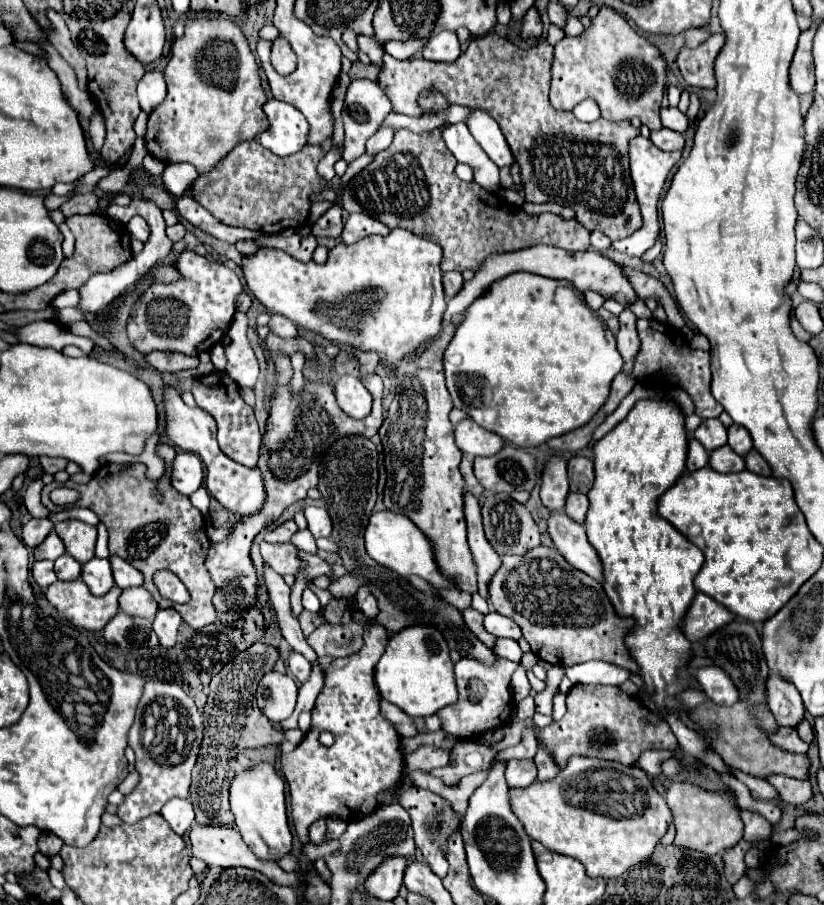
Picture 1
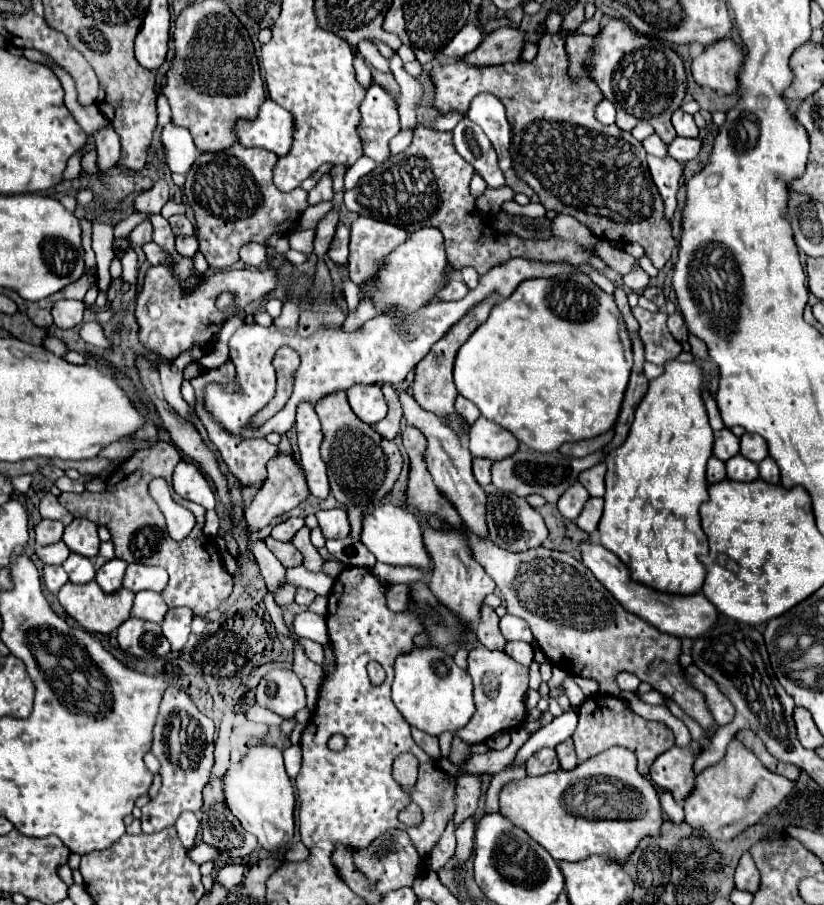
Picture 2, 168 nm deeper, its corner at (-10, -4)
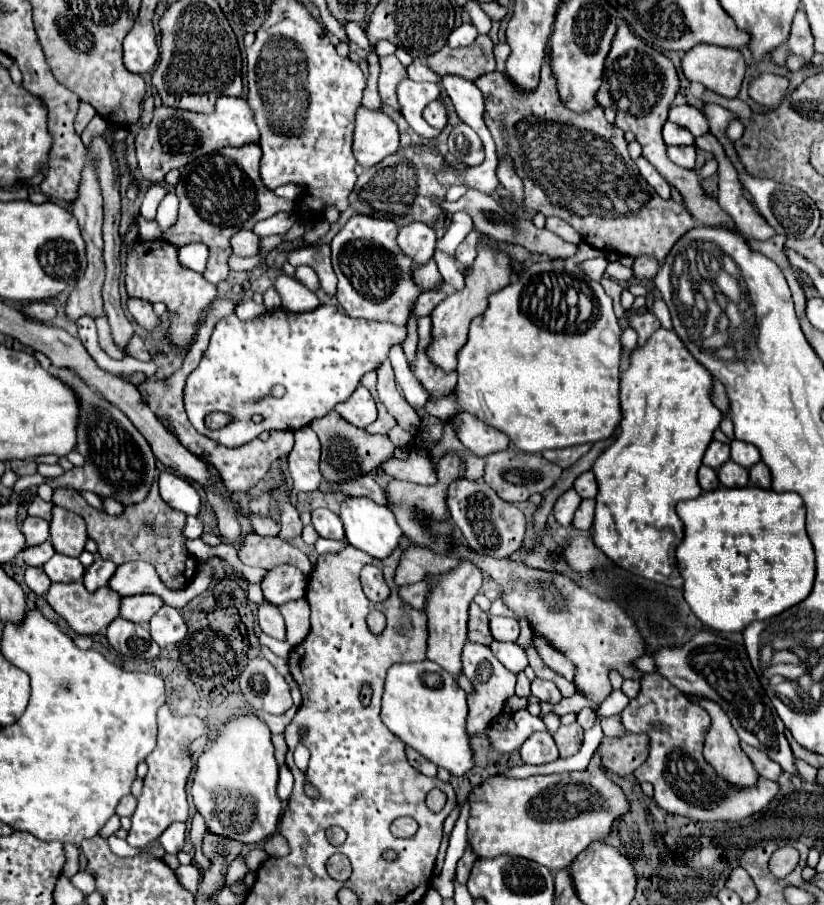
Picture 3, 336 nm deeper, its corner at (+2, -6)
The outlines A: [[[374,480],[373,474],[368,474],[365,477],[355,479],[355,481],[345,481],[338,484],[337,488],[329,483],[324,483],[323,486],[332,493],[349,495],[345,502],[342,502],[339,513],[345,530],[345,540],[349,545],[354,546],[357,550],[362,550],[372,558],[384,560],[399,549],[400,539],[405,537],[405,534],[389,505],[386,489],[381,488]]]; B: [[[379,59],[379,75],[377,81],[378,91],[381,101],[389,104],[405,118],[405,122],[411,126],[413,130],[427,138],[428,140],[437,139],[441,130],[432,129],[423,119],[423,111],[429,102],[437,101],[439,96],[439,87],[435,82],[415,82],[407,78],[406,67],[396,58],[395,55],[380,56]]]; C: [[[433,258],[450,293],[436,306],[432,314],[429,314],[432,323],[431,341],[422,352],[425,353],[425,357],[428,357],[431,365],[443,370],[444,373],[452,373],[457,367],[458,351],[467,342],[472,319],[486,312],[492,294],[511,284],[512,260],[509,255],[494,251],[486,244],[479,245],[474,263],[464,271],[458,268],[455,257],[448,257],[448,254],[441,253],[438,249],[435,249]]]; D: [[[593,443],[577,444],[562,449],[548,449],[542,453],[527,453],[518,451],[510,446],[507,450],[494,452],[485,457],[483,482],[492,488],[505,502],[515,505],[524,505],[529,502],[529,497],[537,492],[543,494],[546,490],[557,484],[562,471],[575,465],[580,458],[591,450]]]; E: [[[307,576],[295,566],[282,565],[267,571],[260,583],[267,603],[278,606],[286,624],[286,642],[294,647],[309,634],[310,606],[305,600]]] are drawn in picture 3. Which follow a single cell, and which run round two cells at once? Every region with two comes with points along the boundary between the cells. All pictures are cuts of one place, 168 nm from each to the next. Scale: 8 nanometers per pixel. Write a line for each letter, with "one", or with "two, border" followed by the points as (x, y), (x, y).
A: two, border (349, 497), (370, 497), (379, 505), (389, 506)
B: two, border (406, 77), (395, 87), (398, 109)
C: two, border (464, 271), (464, 284), (459, 290), (452, 290), (450, 292)
D: two, border (541, 455), (552, 461), (563, 468)
E: two, border (304, 597), (292, 599), (279, 607)

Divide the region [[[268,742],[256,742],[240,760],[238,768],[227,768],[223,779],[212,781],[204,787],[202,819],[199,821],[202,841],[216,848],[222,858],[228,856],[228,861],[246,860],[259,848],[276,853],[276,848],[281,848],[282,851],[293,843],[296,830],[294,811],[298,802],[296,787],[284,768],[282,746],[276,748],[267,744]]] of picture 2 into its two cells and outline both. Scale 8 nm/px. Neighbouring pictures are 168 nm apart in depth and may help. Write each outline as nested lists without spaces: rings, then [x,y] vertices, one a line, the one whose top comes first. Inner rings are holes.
[[[269,741],[256,742],[251,746],[247,754],[240,760],[240,766],[235,769],[226,769],[223,776],[223,796],[230,813],[240,821],[242,828],[257,838],[257,844],[265,851],[276,853],[276,848],[289,847],[293,843],[295,828],[294,811],[297,806],[298,796],[296,787],[291,778],[288,777],[287,770],[284,768],[283,748],[280,746],[270,746]]]
[[[223,779],[212,781],[204,787],[201,812],[202,819],[199,821],[199,829],[201,830],[202,841],[212,848],[216,848],[222,858],[228,856],[226,859],[228,861],[246,860],[254,850],[260,848],[257,844],[257,838],[242,828],[240,821],[230,813],[226,803],[224,803]]]

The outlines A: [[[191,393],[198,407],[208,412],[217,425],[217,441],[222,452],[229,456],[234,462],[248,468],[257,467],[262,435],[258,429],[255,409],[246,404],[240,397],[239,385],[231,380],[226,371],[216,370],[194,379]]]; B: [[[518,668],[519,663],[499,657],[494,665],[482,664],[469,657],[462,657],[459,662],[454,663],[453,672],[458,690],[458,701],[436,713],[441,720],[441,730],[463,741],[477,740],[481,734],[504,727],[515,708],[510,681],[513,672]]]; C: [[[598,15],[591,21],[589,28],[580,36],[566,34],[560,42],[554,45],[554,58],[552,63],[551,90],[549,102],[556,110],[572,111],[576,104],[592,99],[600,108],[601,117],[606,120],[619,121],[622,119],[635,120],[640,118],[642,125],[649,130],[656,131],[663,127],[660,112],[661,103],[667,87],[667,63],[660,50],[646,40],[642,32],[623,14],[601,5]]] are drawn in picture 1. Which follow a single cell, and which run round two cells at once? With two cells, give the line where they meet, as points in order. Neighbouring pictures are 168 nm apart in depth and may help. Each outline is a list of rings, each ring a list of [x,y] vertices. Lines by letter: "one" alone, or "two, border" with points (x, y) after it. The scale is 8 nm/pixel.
A: one
B: one
C: one

